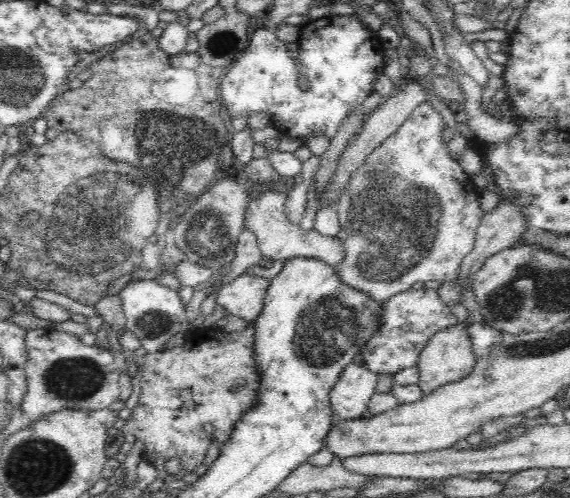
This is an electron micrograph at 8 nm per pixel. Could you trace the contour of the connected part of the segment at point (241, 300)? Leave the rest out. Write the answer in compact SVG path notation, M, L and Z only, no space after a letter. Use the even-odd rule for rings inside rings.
M242 273L227 283L217 283L211 292L216 294L217 304L224 307L226 312L254 323L262 312L270 283L268 278Z

